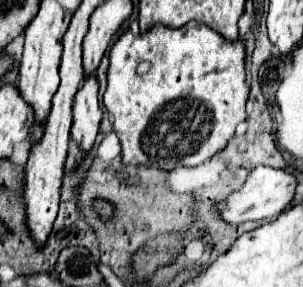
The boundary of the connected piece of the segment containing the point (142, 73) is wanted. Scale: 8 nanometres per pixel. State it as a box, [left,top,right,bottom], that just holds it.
[104,22,250,170]

